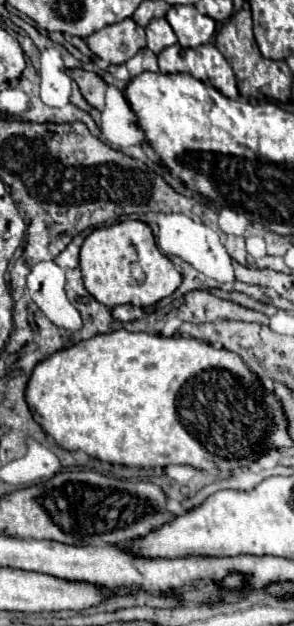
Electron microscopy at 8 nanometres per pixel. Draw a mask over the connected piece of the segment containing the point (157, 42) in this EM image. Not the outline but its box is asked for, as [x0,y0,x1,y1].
[146,19,176,53]

